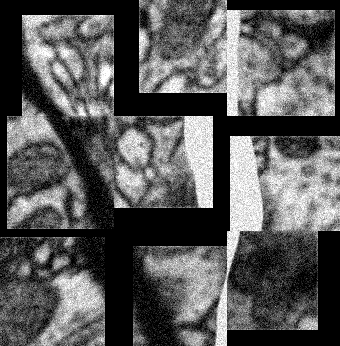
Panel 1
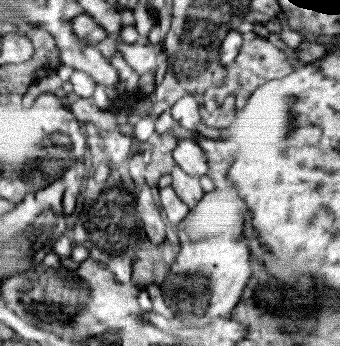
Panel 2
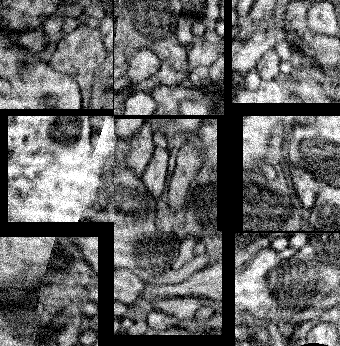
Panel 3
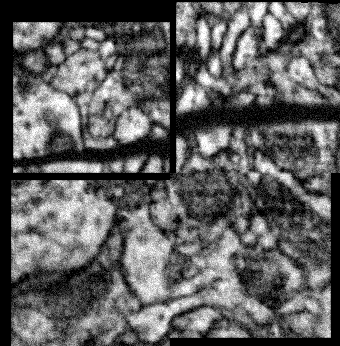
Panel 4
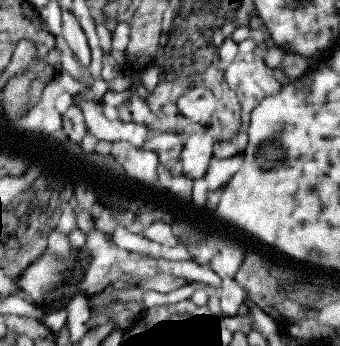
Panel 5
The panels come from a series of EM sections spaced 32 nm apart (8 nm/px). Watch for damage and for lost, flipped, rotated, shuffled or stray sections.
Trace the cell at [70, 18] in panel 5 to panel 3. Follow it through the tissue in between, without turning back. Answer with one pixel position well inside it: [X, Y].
[266, 3]

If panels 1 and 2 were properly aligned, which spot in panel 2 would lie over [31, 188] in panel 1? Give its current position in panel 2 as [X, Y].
[40, 184]

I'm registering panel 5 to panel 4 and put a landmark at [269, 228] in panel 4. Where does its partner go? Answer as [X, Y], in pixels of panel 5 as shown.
[57, 219]

